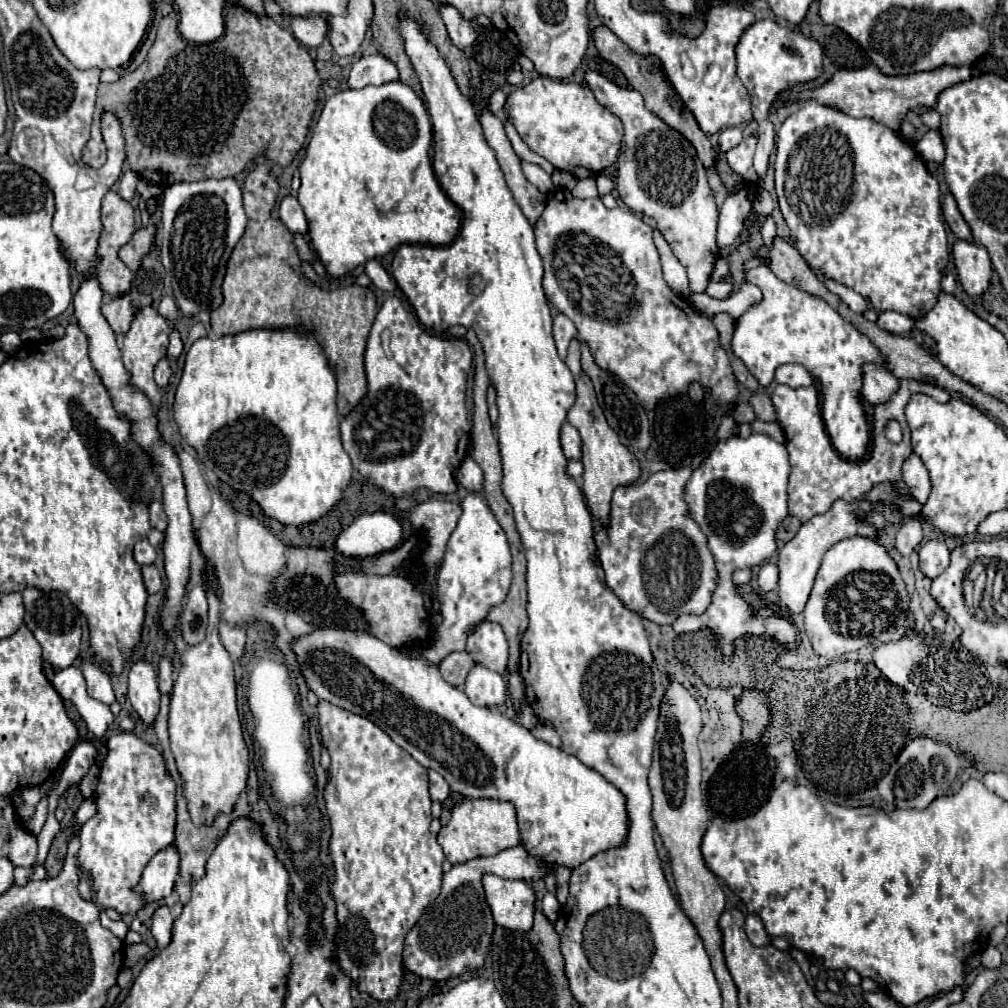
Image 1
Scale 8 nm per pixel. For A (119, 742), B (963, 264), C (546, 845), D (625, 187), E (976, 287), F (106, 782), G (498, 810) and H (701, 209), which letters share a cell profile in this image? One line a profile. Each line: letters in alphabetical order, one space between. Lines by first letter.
A F
B E
C
D H
G

